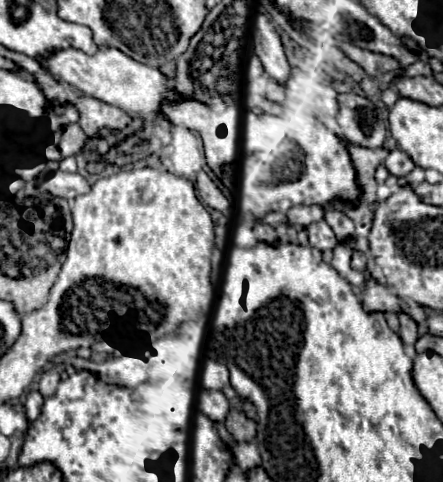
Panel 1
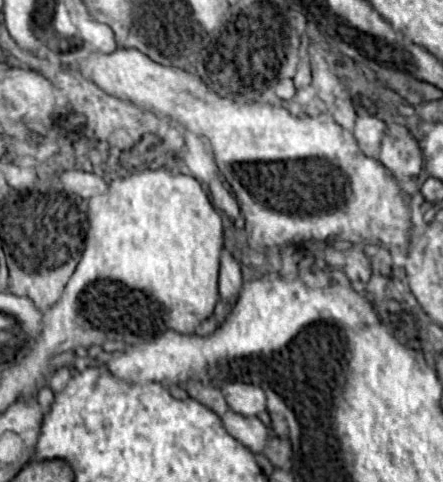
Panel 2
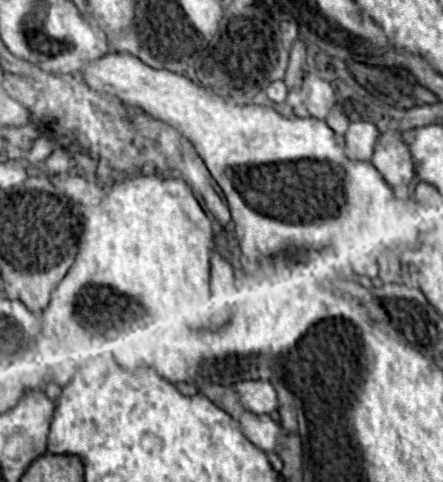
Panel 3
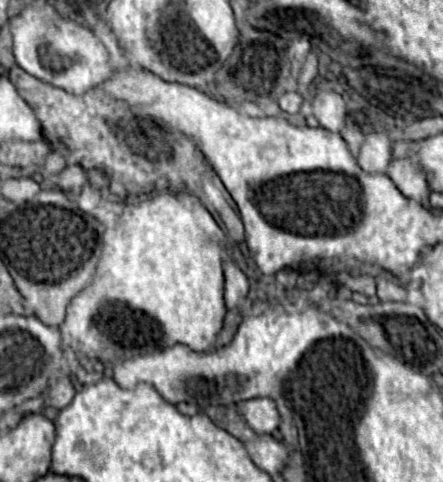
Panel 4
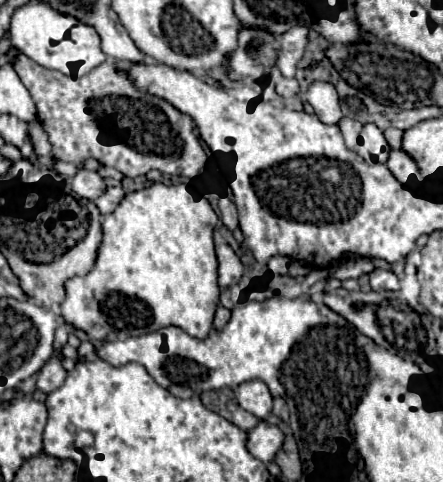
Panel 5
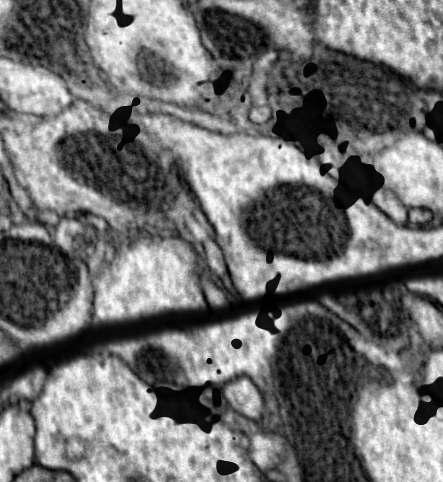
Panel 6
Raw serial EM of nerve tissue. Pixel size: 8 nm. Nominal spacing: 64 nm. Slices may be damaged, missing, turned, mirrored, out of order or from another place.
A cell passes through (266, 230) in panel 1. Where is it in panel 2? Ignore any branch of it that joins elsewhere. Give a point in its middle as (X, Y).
(308, 270)

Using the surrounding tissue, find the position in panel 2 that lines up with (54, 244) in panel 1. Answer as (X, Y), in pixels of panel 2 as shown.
(68, 242)

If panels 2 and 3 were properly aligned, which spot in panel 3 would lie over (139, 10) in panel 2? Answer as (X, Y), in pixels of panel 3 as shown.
(130, 13)

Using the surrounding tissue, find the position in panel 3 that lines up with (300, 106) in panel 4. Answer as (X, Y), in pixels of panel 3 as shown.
(287, 94)

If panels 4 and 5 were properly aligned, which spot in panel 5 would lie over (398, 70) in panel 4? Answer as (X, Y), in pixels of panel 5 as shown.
(395, 57)

